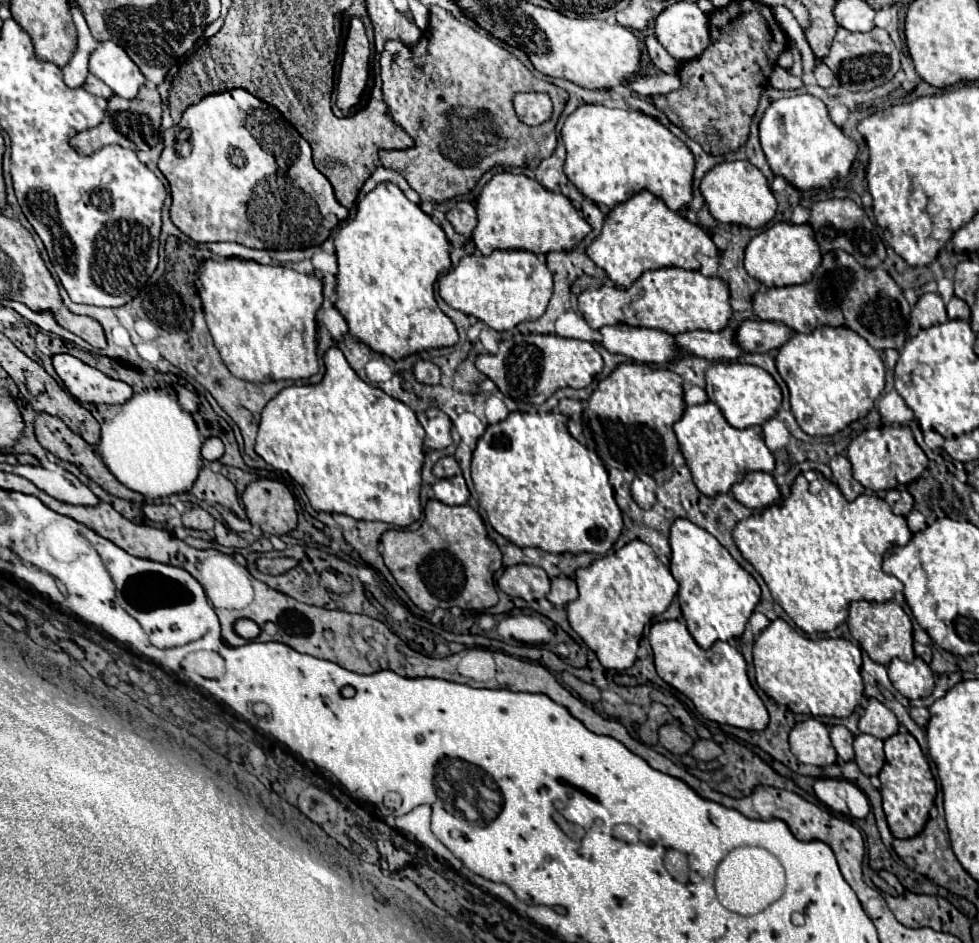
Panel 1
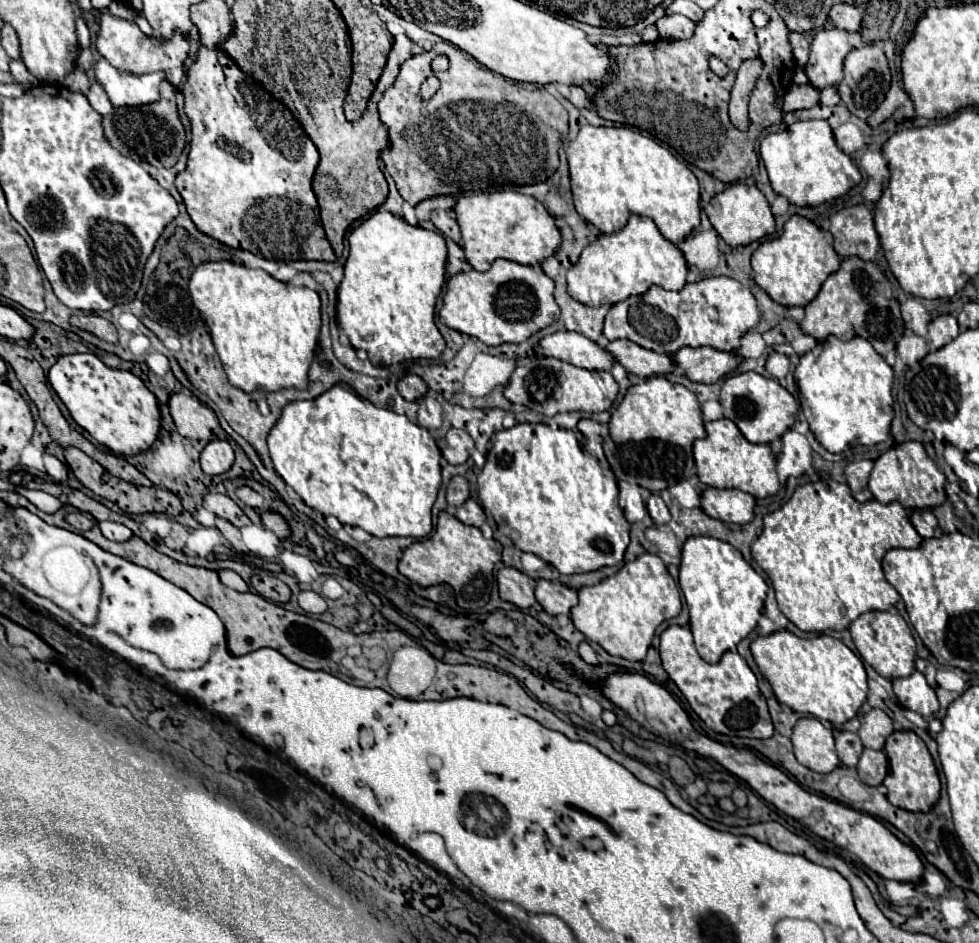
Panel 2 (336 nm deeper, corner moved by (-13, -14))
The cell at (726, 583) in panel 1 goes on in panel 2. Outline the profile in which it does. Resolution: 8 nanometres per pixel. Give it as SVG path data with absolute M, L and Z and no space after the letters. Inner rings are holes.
M691 536L683 544L678 586L689 606L689 626L697 652L709 664L717 664L727 650L735 652L737 644L757 626L769 590L737 548L711 536Z

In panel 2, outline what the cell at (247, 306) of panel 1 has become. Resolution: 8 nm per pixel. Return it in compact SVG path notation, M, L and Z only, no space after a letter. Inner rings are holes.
M221 260L197 266L189 280L189 292L195 308L201 312L205 324L209 326L213 344L233 386L241 388L243 392L277 392L283 388L307 388L311 358L315 356L321 328L321 300L315 290L279 282L259 268L247 268L243 264Z

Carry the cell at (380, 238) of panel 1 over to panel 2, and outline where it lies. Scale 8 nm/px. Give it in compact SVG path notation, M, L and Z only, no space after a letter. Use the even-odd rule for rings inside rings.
M387 210L371 212L349 236L349 256L345 278L337 292L337 320L351 346L363 348L373 366L393 366L405 360L439 358L447 344L435 326L435 302L445 284L447 244L439 232L429 232L407 224L401 216Z

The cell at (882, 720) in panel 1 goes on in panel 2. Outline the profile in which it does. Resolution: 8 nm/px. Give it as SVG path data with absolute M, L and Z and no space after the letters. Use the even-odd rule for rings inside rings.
M873 708L869 714L865 714L865 718L861 722L859 738L865 748L883 750L885 738L891 732L893 732L893 720L881 708Z

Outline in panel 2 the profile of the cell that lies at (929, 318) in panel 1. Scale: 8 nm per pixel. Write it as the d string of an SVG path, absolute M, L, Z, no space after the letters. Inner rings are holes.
M941 314L931 320L929 332L927 332L927 342L929 342L931 350L937 350L937 348L949 344L957 334L959 334L957 318L951 314Z

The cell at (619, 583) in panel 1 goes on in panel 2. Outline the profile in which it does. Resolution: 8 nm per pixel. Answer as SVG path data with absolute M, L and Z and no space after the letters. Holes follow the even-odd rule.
M645 552L633 562L627 562L617 574L601 580L595 586L579 590L579 604L571 610L571 620L587 640L599 644L611 656L631 662L645 660L655 630L661 622L679 616L681 594L667 566L657 554Z

